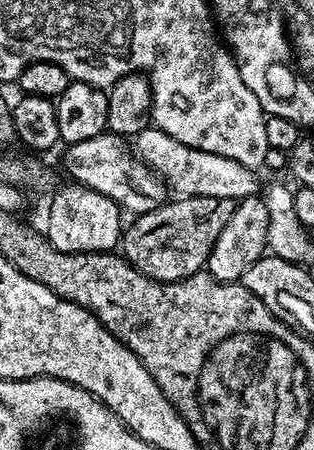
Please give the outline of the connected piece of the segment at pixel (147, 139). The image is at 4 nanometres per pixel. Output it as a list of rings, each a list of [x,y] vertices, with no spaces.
[[[153,125],[143,129],[133,139],[133,151],[138,160],[151,168],[178,196],[229,198],[232,201],[240,201],[245,197],[256,196],[260,192],[256,177],[258,174],[254,170],[227,156],[214,155],[213,152],[181,144]]]

